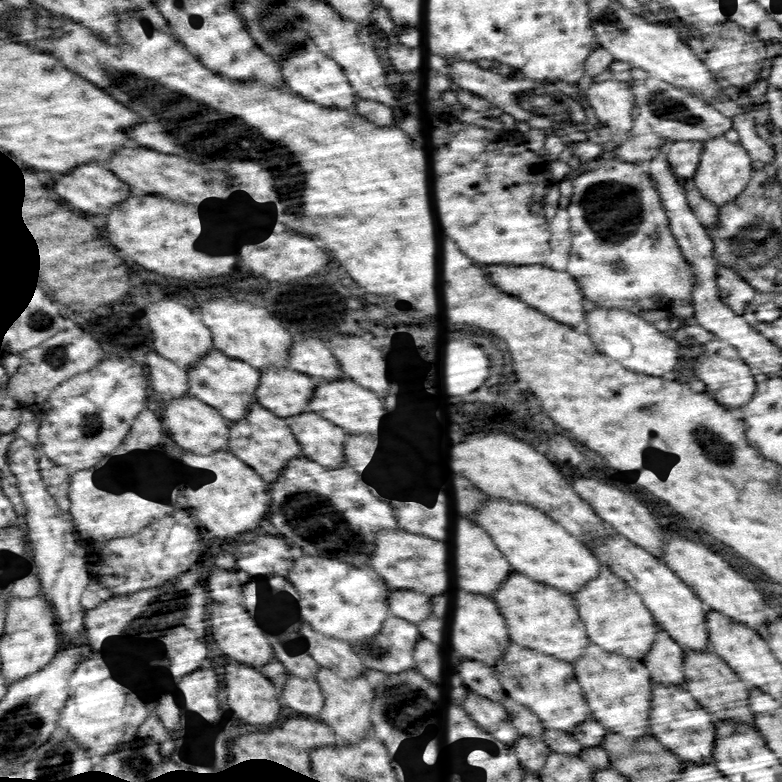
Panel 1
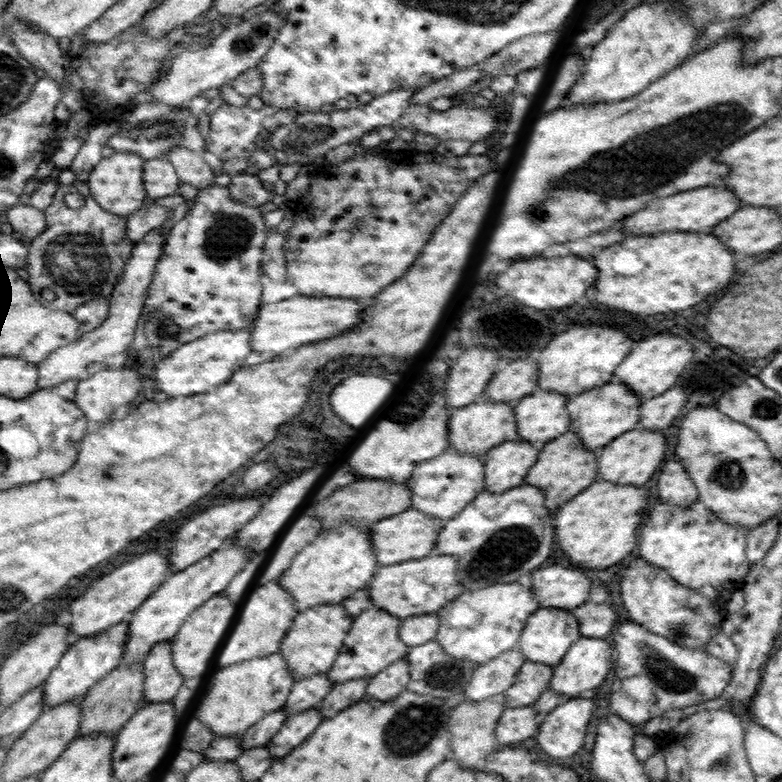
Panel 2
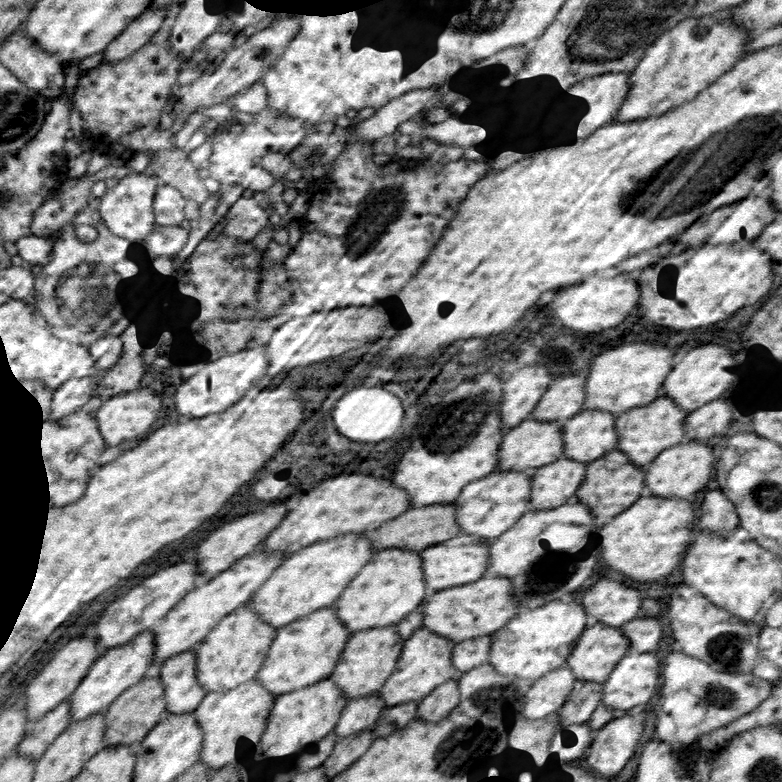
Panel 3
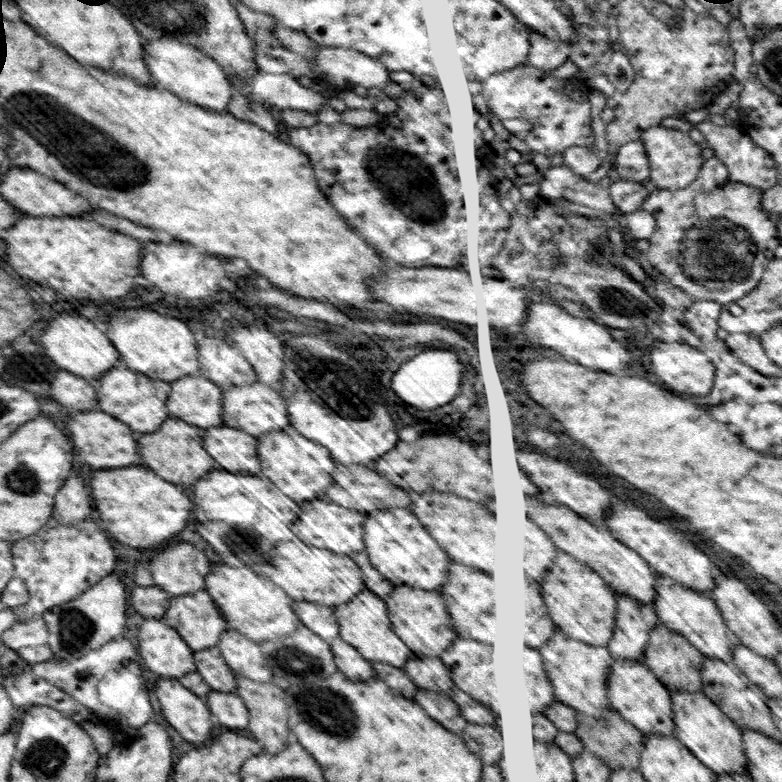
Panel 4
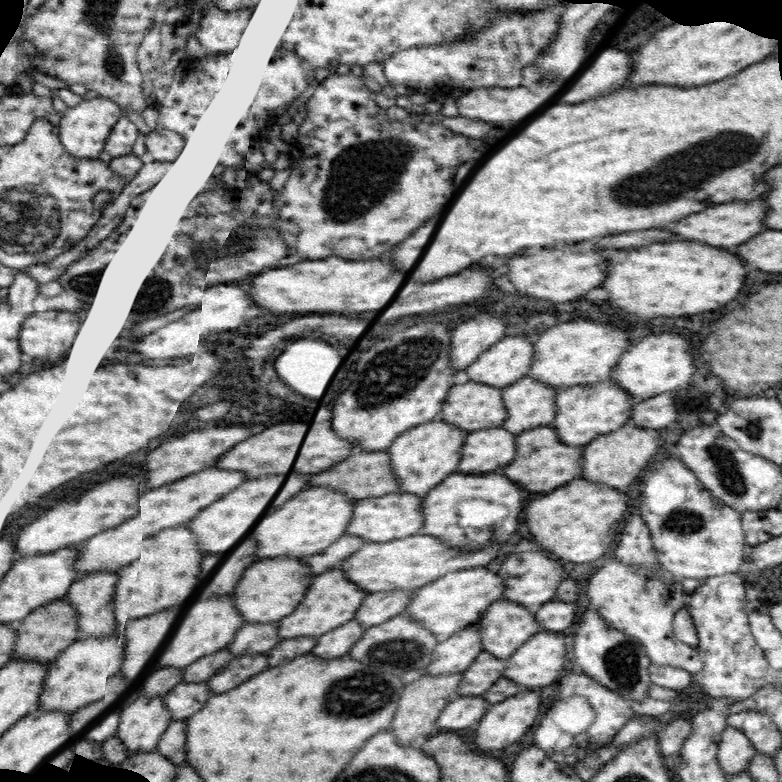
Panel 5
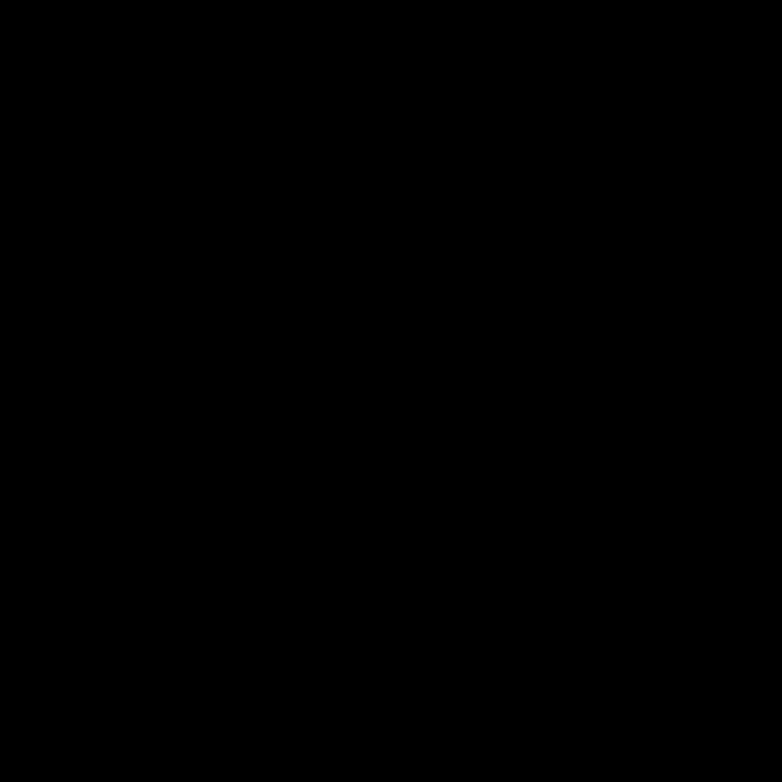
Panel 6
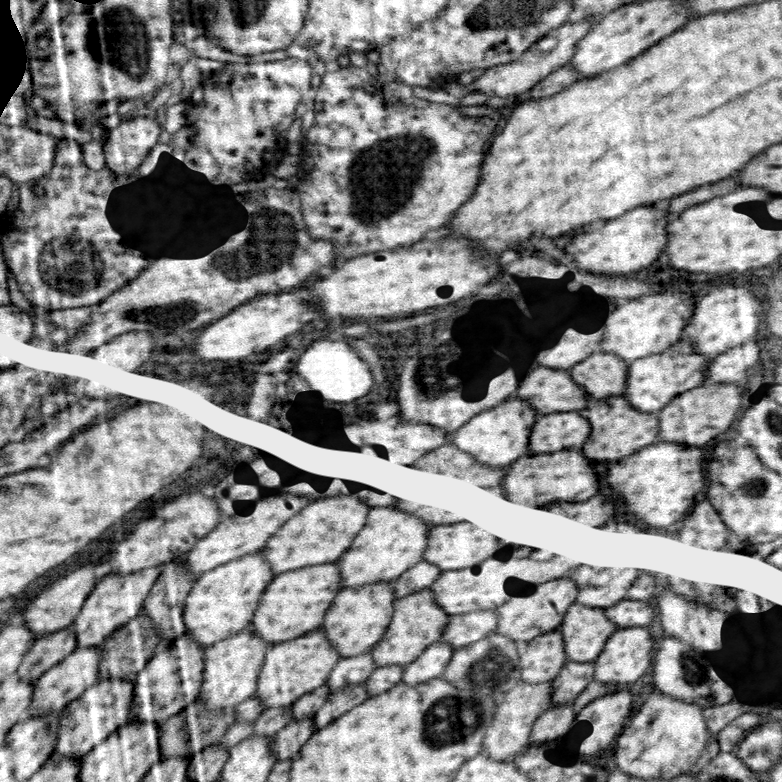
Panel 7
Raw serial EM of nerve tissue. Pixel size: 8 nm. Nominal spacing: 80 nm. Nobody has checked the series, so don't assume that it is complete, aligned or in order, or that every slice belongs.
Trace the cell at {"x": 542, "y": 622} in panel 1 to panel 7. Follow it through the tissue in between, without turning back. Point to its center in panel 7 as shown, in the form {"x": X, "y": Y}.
{"x": 295, "y": 603}

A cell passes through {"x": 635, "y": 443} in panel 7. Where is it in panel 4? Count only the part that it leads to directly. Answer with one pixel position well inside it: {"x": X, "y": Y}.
{"x": 175, "y": 452}

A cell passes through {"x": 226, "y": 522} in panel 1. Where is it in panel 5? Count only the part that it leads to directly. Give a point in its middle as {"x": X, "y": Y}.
{"x": 577, "y": 523}

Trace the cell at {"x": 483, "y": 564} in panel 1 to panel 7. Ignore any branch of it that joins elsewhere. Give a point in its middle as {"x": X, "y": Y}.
{"x": 392, "y": 541}

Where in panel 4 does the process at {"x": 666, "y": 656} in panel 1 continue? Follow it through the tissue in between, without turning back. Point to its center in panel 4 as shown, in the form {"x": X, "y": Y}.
{"x": 634, "y": 621}

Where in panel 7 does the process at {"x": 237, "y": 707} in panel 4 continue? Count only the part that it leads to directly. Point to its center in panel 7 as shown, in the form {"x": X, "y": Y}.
{"x": 552, "y": 724}

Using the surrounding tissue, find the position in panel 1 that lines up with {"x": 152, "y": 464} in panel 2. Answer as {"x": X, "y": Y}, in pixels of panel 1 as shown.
{"x": 671, "y": 440}

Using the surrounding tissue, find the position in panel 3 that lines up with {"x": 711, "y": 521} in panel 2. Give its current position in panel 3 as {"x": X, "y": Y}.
{"x": 751, "y": 537}

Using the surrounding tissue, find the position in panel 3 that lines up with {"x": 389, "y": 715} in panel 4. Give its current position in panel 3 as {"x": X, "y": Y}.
{"x": 407, "y": 747}

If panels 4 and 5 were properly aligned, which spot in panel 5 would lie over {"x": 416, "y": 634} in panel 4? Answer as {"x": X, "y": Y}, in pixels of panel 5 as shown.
{"x": 265, "y": 609}

